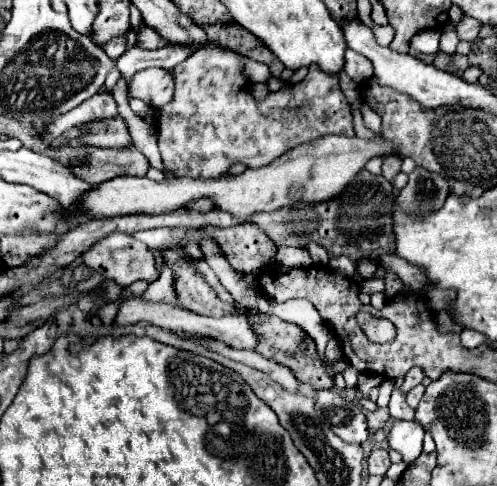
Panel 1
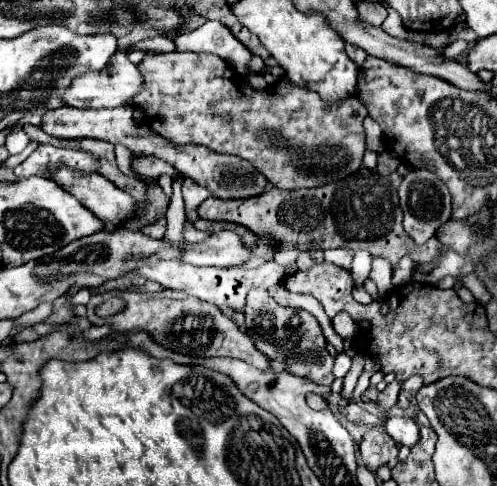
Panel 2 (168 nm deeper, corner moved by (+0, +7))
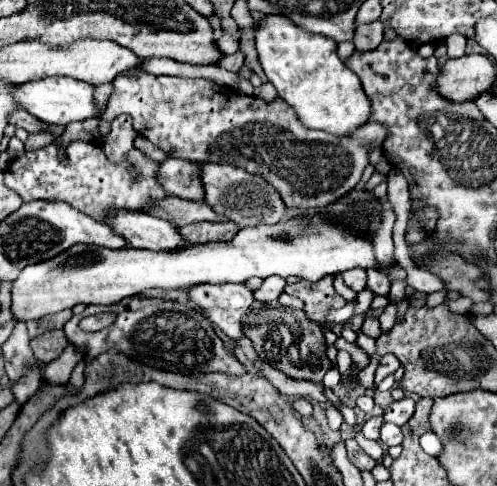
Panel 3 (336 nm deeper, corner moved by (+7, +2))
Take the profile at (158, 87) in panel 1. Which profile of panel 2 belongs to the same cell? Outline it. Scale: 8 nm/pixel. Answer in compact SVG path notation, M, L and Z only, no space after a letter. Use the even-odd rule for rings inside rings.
M118 51L106 69L76 77L72 81L72 85L66 89L66 93L62 95L62 99L70 107L94 107L94 109L118 107L118 105L124 105L126 101L130 101L142 87L144 87L144 79L140 77L138 65L130 63L126 59L126 55L122 51Z

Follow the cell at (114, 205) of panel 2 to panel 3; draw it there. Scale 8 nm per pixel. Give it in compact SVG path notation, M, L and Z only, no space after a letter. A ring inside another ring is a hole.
M119 210L107 222L117 234L129 238L133 248L153 250L153 252L167 252L167 250L181 250L189 246L185 238L181 238L177 226L167 220L155 218L143 212L127 212Z

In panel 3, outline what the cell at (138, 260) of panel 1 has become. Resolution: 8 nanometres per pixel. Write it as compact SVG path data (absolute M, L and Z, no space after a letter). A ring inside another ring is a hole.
M201 284L189 288L189 296L231 340L245 338L241 316L253 302L253 290L245 284Z

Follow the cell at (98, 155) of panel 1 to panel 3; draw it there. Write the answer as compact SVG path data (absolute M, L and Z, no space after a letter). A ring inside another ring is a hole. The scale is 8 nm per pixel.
M167 158L161 162L157 180L167 194L185 200L205 200L201 186L201 164L183 158Z

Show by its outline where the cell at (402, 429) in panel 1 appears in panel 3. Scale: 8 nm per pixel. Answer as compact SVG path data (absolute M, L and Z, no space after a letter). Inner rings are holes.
M383 424L381 426L381 442L385 446L397 446L403 442L403 432L395 424Z

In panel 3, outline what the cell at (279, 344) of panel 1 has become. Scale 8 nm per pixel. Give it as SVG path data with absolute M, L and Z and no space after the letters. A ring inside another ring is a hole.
M255 300L253 306L249 306L249 310L245 312L245 318L241 324L243 324L245 336L253 342L253 348L257 350L259 358L291 378L311 380L319 384L325 372L333 368L333 364L325 354L327 344L325 344L321 324L305 318L303 310L285 308L279 302L263 304Z

